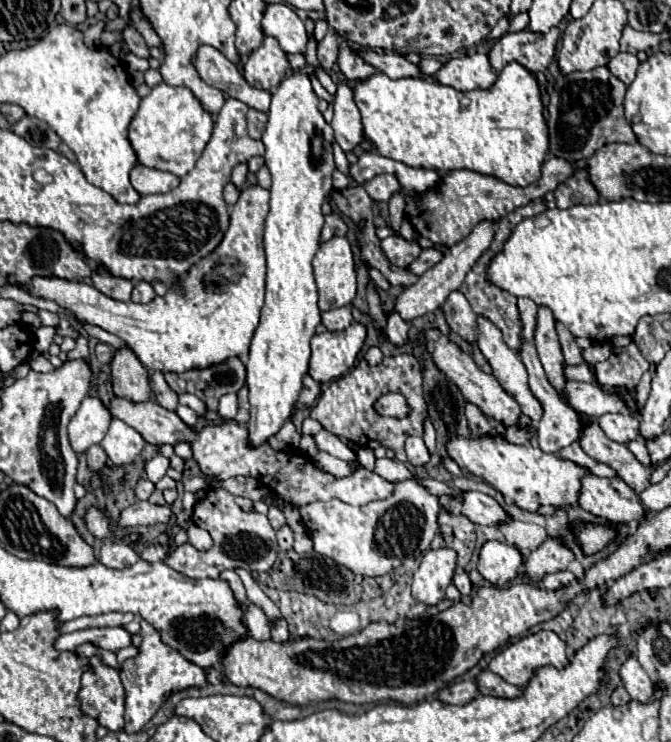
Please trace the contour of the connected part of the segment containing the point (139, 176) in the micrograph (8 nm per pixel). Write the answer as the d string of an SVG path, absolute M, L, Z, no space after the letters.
M134 166L130 172L130 184L134 186L134 190L140 196L172 190L174 186L178 186L178 182L180 182L178 176L174 176L170 172L146 168L146 166Z

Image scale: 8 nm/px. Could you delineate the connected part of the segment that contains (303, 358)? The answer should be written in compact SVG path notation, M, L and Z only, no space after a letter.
M290 72L280 82L276 92L272 94L262 142L266 146L264 158L272 174L272 188L270 188L270 214L266 218L266 230L264 230L264 248L268 258L266 304L260 314L260 324L254 330L246 362L250 403L248 432L250 432L250 442L254 446L274 436L280 430L280 426L292 416L292 408L302 390L302 376L308 372L310 338L314 336L314 330L320 324L318 290L312 272L312 258L320 246L320 230L324 224L320 206L328 196L328 192L332 190L332 172L336 170L336 164L332 156L334 132L318 110L318 96L312 90L308 74Z

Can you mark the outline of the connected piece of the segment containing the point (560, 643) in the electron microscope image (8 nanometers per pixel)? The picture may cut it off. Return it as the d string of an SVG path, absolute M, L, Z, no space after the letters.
M540 630L536 634L530 634L530 636L524 636L520 638L516 644L508 646L506 650L502 650L492 662L490 662L490 670L496 672L498 676L502 676L508 684L514 684L518 688L526 686L534 674L536 668L542 668L542 666L554 666L558 670L566 668L568 666L568 656L566 656L566 642L550 632L550 630Z

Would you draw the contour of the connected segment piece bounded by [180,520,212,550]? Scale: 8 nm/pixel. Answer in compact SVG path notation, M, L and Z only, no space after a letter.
M191 520L180 524L182 530L186 530L189 542L198 550L208 550L212 546L210 534L196 526Z

